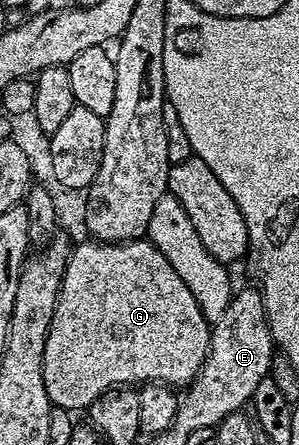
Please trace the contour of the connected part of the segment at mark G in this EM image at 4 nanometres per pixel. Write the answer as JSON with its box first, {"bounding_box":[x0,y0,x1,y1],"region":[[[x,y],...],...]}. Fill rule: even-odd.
{"bounding_box":[43,240,211,412],"region":[[[88,240],[72,247],[67,268],[63,276],[63,284],[59,292],[59,300],[55,304],[55,316],[51,316],[51,324],[47,332],[47,344],[43,348],[43,384],[47,388],[47,396],[53,406],[62,406],[67,411],[78,412],[89,408],[94,400],[113,387],[124,387],[126,384],[144,384],[146,382],[164,382],[174,388],[188,387],[189,383],[197,377],[205,357],[209,351],[209,331],[211,324],[203,316],[195,296],[191,296],[191,288],[183,284],[179,272],[167,264],[167,256],[159,252],[153,243],[148,240],[135,242],[99,242]]]}

